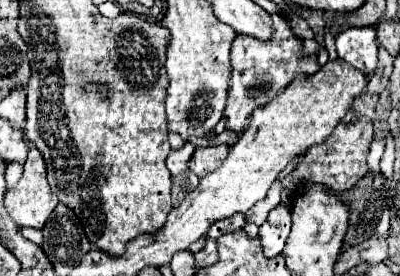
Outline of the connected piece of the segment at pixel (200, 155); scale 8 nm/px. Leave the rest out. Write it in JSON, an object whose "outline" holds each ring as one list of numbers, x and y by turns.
{"outline":[[213,145,213,147,197,147,191,161,189,161,189,167,195,175,199,177,205,177,207,173,213,173,225,159,227,159,227,153,231,151,229,145]]}

